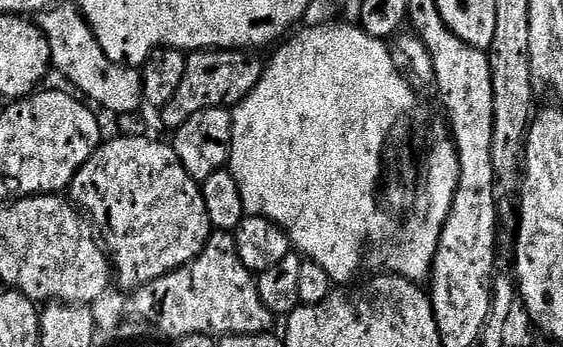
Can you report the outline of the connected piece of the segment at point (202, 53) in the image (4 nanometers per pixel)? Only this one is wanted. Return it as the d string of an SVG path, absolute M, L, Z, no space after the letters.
M198 50L190 53L185 60L183 84L179 84L179 92L175 92L172 100L160 111L162 124L169 132L176 132L199 112L238 106L261 79L263 62L257 57L256 53L243 50Z

